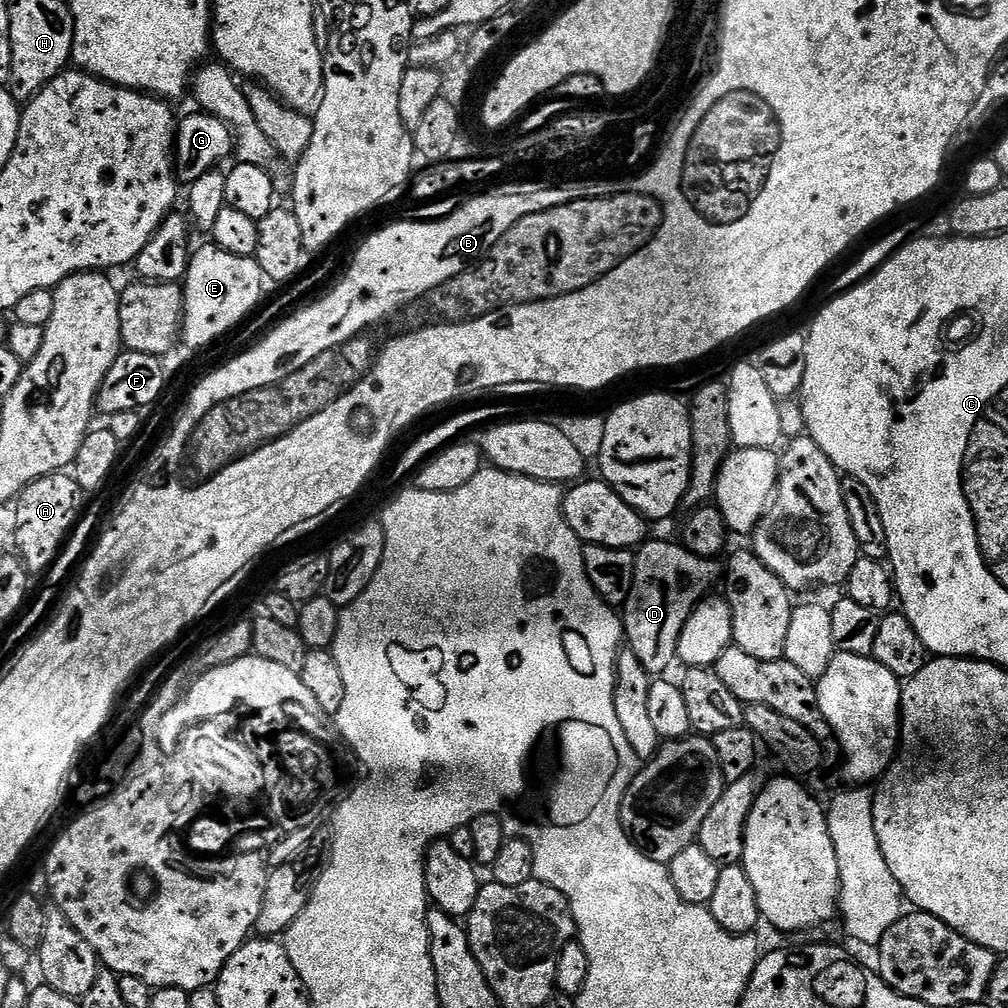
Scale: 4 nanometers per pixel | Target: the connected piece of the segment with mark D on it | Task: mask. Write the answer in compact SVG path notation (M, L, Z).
M649 538L640 545L636 552L634 586L630 590L630 598L622 606L622 623L627 651L638 658L642 670L648 672L649 677L663 677L667 673L664 671L677 663L678 638L696 605L709 595L708 587L716 580L716 563L715 559L707 556L694 555L680 542L671 544L668 540Z

